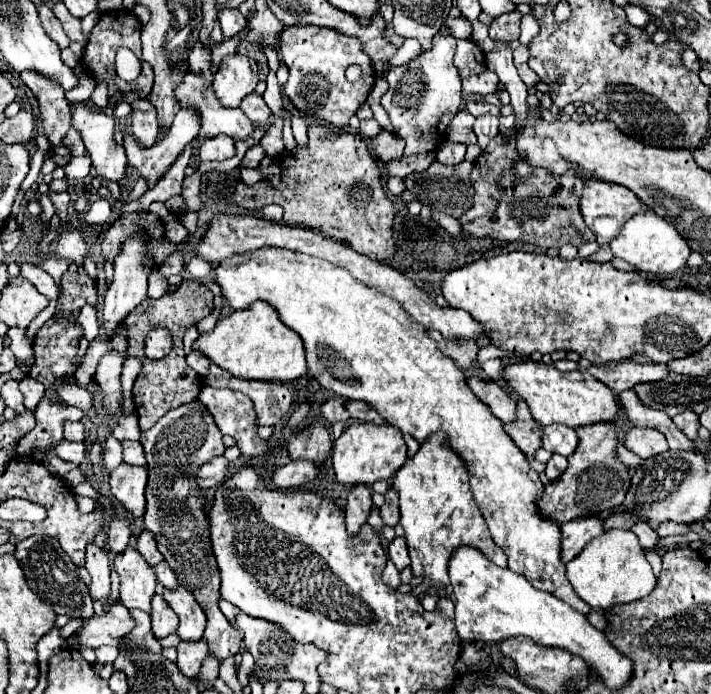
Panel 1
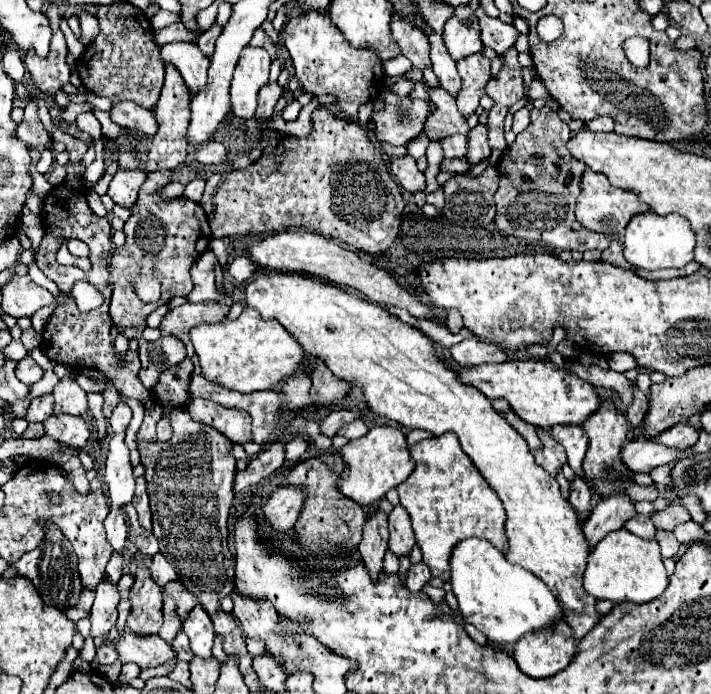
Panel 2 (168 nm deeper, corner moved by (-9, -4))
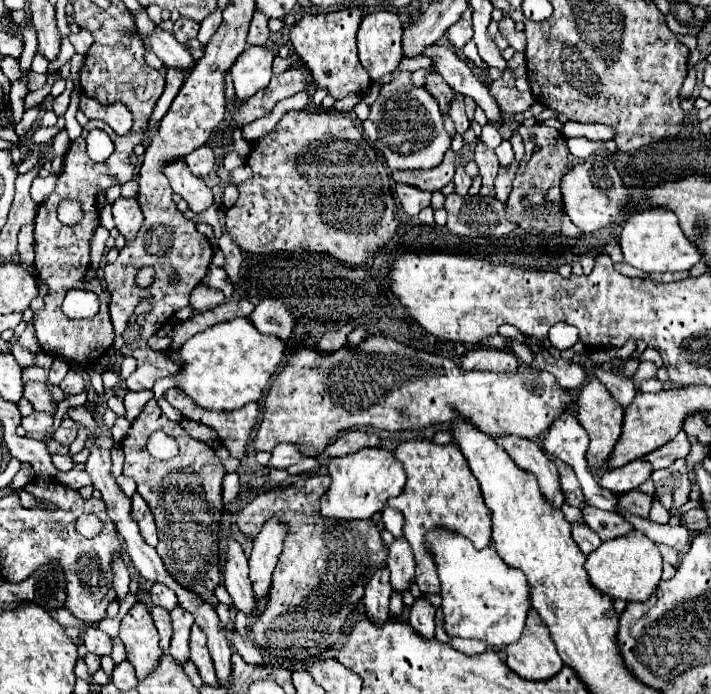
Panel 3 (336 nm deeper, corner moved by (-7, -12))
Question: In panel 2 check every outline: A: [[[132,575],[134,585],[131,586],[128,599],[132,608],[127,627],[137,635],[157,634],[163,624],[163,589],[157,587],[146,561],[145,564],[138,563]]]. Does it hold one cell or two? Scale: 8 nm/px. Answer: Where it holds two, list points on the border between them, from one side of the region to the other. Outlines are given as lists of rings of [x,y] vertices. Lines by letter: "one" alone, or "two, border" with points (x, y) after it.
A: one

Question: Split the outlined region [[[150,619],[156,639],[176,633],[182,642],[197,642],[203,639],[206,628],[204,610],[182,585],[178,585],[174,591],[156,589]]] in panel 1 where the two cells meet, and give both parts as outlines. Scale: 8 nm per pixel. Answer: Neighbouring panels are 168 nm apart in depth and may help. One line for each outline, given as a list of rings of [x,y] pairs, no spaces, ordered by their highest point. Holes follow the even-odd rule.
[[[178,585],[174,591],[161,589],[163,598],[178,617],[176,634],[182,642],[197,642],[203,639],[206,617],[201,605],[187,588]]]
[[[161,588],[156,589],[153,595],[150,619],[152,632],[156,639],[163,639],[171,633],[176,633],[178,617],[163,598]]]

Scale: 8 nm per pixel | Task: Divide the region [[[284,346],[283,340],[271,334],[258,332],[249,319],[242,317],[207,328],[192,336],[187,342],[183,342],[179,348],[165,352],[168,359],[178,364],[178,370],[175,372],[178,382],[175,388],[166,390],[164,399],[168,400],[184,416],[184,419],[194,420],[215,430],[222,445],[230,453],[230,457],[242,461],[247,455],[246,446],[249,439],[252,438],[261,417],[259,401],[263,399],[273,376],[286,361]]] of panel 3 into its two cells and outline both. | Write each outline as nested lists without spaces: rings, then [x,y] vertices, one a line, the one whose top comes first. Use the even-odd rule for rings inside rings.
[[[239,317],[198,332],[179,348],[165,354],[178,364],[177,391],[183,392],[200,408],[226,412],[263,399],[273,376],[286,361],[284,346],[283,340],[258,332],[249,319]]]
[[[177,388],[166,390],[164,399],[168,400],[168,402],[184,416],[184,419],[194,420],[194,422],[205,424],[215,430],[218,434],[218,438],[222,441],[222,445],[224,445],[224,448],[230,453],[230,457],[237,458],[238,461],[245,459],[247,455],[246,446],[248,445],[249,439],[252,438],[254,429],[261,417],[261,407],[259,407],[259,403],[249,402],[248,404],[244,404],[242,408],[226,412],[214,412],[198,407],[190,398],[183,395],[183,392],[177,391]]]

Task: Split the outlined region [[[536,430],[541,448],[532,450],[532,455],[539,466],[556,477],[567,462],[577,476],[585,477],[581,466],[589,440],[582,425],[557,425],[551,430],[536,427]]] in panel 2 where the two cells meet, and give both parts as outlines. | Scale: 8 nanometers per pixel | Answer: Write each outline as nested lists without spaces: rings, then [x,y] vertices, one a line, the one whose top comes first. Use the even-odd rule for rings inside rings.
[[[557,425],[551,428],[551,435],[564,447],[567,457],[567,464],[574,470],[575,474],[585,477],[582,472],[582,461],[588,448],[588,436],[584,433],[581,426],[575,425]]]
[[[536,427],[536,430],[541,448],[532,450],[532,455],[539,466],[545,468],[551,476],[556,477],[567,462],[564,447],[552,438],[550,430],[540,427]]]

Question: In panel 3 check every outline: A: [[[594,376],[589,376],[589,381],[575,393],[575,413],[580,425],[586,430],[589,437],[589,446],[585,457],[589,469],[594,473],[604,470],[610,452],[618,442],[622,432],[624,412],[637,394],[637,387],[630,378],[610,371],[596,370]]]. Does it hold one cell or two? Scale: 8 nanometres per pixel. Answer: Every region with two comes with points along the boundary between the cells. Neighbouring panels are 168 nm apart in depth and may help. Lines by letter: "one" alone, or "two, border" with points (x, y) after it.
A: two, border (594, 375), (609, 391), (625, 408)

